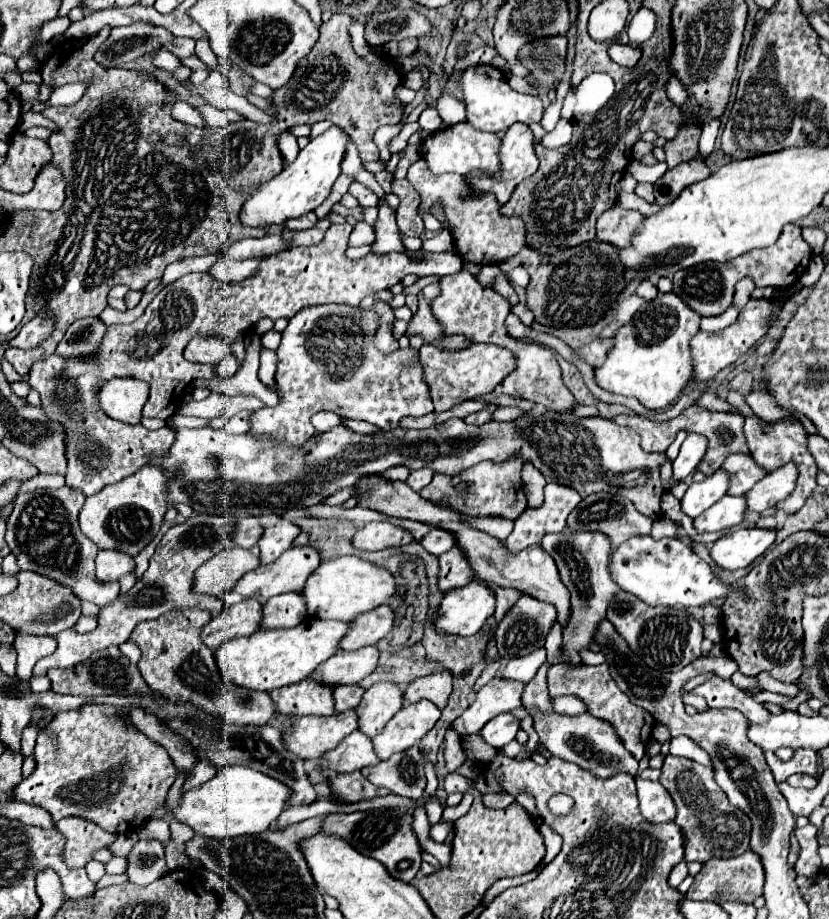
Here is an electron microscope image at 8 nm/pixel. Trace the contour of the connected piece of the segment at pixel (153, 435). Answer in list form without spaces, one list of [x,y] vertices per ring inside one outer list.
[[[332,224],[324,236],[324,240],[318,246],[312,248],[288,248],[276,256],[270,256],[266,260],[262,260],[258,274],[250,276],[244,282],[218,282],[214,280],[210,274],[206,272],[194,272],[188,276],[182,276],[180,280],[168,284],[144,310],[144,314],[134,320],[132,324],[114,324],[106,330],[100,348],[90,354],[90,356],[78,356],[78,358],[64,358],[60,354],[50,354],[40,358],[34,366],[30,376],[30,386],[40,394],[42,398],[42,410],[44,414],[58,422],[64,428],[66,434],[66,460],[68,460],[68,470],[66,470],[66,484],[72,488],[78,488],[80,492],[84,492],[86,496],[92,496],[96,492],[100,492],[104,486],[120,482],[122,478],[130,476],[130,468],[132,474],[136,470],[140,470],[144,464],[148,464],[148,460],[152,456],[166,456],[170,446],[174,444],[176,432],[168,426],[158,430],[146,430],[144,426],[128,426],[124,422],[112,420],[108,418],[100,406],[98,406],[98,390],[106,380],[112,378],[138,378],[150,384],[150,394],[148,402],[142,410],[143,417],[159,418],[167,420],[178,410],[180,402],[182,402],[182,392],[184,388],[196,380],[196,378],[212,378],[214,370],[212,366],[202,366],[202,364],[192,364],[188,362],[182,352],[186,348],[186,344],[192,340],[192,336],[198,336],[200,332],[204,336],[220,336],[224,342],[228,342],[230,346],[238,340],[240,334],[252,330],[256,326],[258,320],[262,318],[270,318],[270,320],[278,320],[278,318],[292,318],[296,312],[300,312],[306,306],[318,306],[318,304],[330,304],[330,302],[344,302],[348,306],[358,306],[360,300],[366,294],[374,294],[380,288],[388,288],[392,284],[402,282],[404,276],[414,274],[418,278],[424,276],[448,276],[448,274],[456,274],[462,268],[462,258],[442,252],[442,254],[430,254],[424,252],[424,260],[422,262],[412,262],[408,260],[404,254],[398,252],[390,252],[390,254],[368,254],[360,260],[350,260],[346,256],[346,248],[348,248],[348,236],[352,232],[350,224]]]

